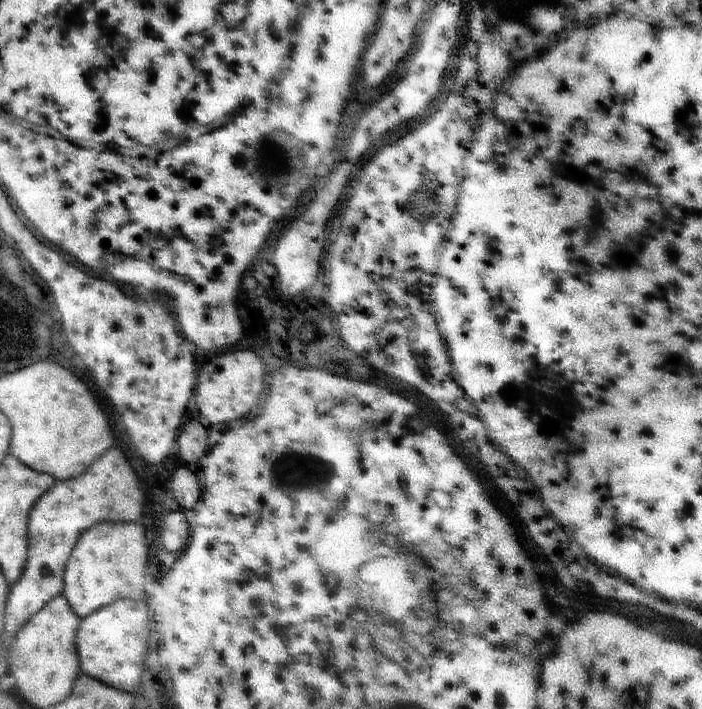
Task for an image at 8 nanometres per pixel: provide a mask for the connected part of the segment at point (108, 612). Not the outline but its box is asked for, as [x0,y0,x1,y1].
[76,599,149,692]

